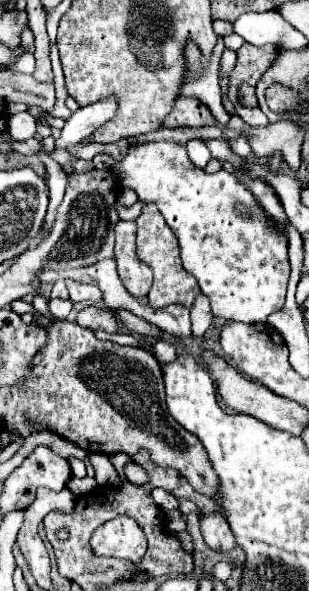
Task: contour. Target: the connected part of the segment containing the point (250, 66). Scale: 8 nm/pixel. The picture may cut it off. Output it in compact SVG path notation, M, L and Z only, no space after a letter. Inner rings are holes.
M245 43L237 51L237 67L230 75L230 86L239 87L241 83L257 85L257 81L271 67L275 57L277 57L275 47L255 47L255 45Z

